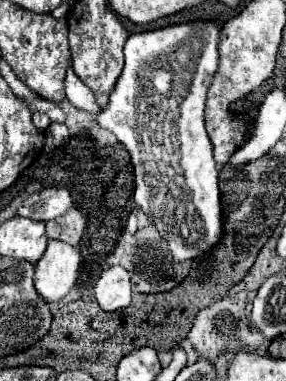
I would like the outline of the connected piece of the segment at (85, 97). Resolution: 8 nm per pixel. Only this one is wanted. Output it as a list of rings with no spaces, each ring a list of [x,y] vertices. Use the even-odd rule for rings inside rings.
[[[68,69],[66,73],[66,99],[80,111],[86,111],[86,113],[98,113],[100,107],[96,103],[96,97],[90,93],[90,89],[74,75],[72,69]]]

